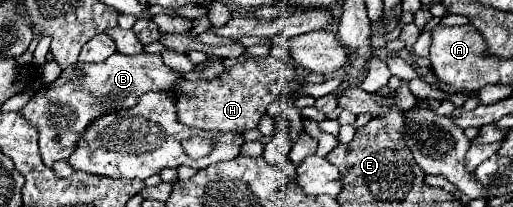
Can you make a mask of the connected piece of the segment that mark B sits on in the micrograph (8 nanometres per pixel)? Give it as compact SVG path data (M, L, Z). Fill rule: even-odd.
M114 53L102 63L74 63L60 73L60 77L48 87L46 93L34 95L30 103L22 109L24 117L38 127L40 133L40 155L44 165L52 167L60 159L68 159L82 137L82 131L90 121L104 113L132 107L140 95L148 91L172 91L180 77L162 63L158 53L138 53L120 55Z

